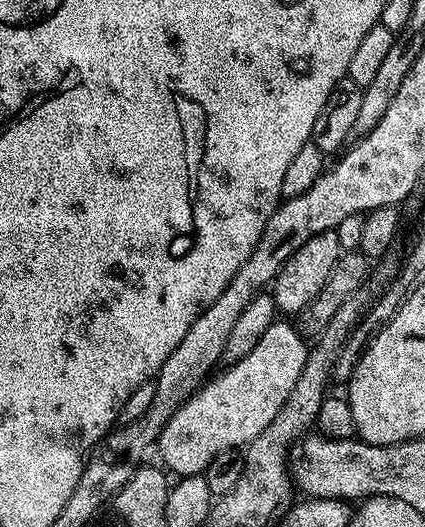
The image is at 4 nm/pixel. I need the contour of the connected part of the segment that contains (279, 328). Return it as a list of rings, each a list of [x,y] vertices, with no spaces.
[[[284,320],[274,321],[248,355],[206,380],[193,396],[185,400],[179,411],[171,415],[155,446],[156,452],[161,452],[160,464],[170,474],[177,477],[204,474],[216,453],[237,451],[249,445],[263,427],[279,415],[279,407],[287,403],[287,395],[291,395],[295,382],[303,373],[303,363],[307,363],[310,350],[306,338],[300,337],[296,328]]]

